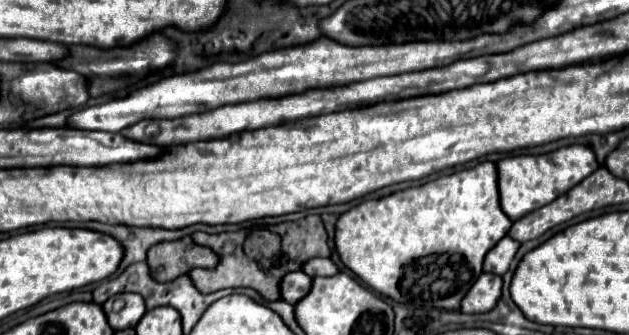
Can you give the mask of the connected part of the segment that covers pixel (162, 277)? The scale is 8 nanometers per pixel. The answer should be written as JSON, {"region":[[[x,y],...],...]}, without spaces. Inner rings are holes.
{"region":[[[185,236],[155,244],[147,254],[147,264],[157,282],[169,282],[199,266],[215,268],[219,264],[219,256],[207,246],[195,244],[191,236]]]}

